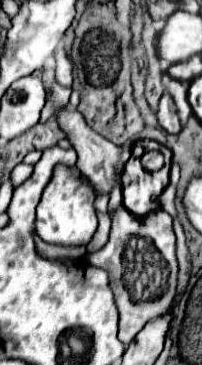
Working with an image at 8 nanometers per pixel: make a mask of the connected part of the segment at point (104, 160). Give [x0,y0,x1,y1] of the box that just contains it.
[53,106,125,194]

